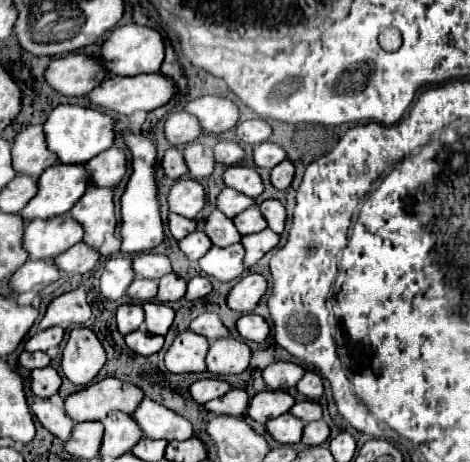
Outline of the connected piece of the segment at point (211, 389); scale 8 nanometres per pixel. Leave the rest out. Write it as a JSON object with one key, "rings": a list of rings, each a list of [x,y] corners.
{"rings":[[[201,378],[191,386],[191,396],[199,402],[199,404],[207,404],[213,398],[219,398],[223,394],[227,394],[233,386],[223,380],[223,378]]]}

